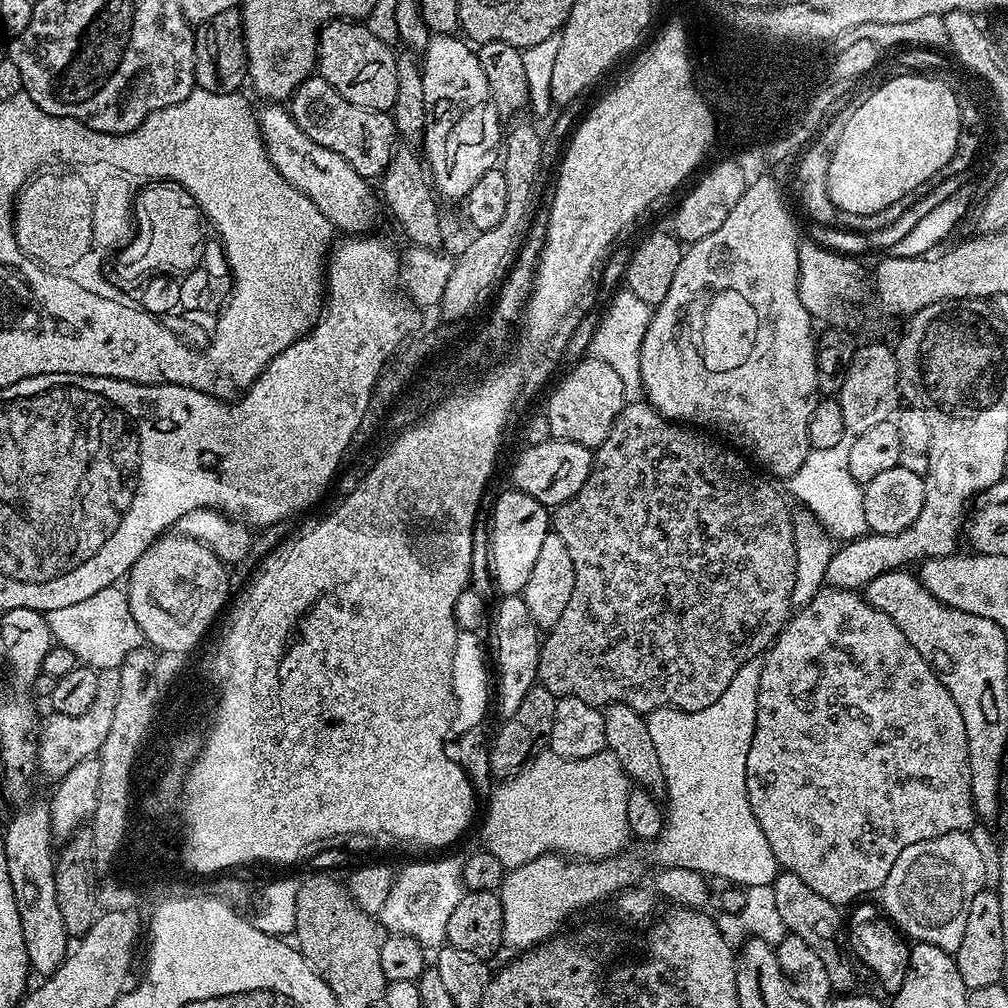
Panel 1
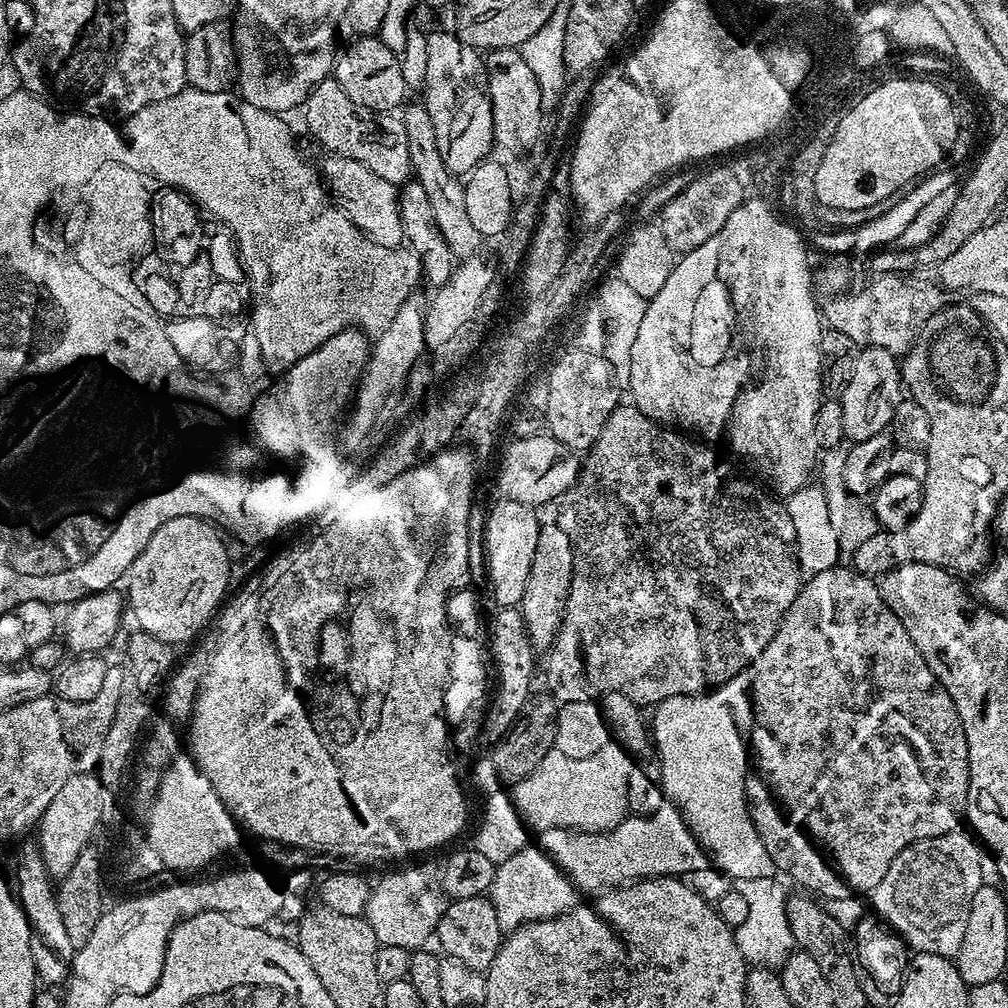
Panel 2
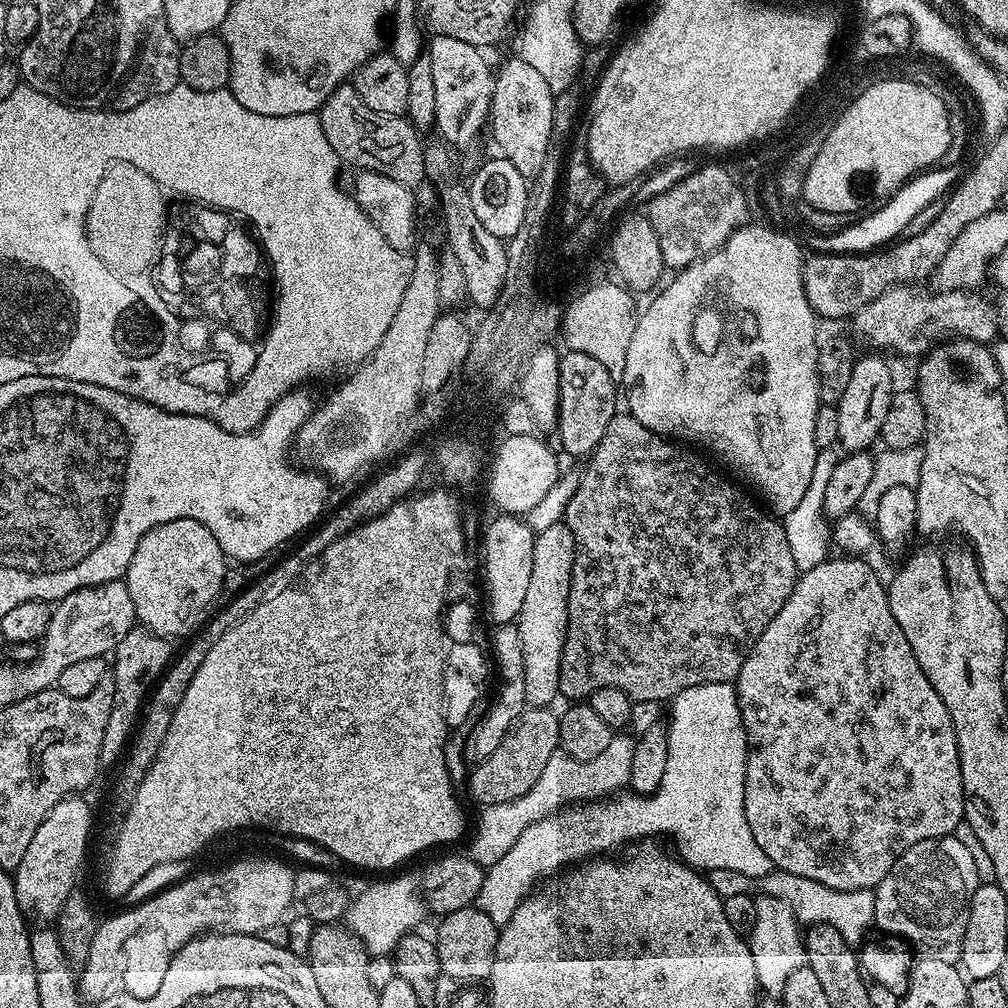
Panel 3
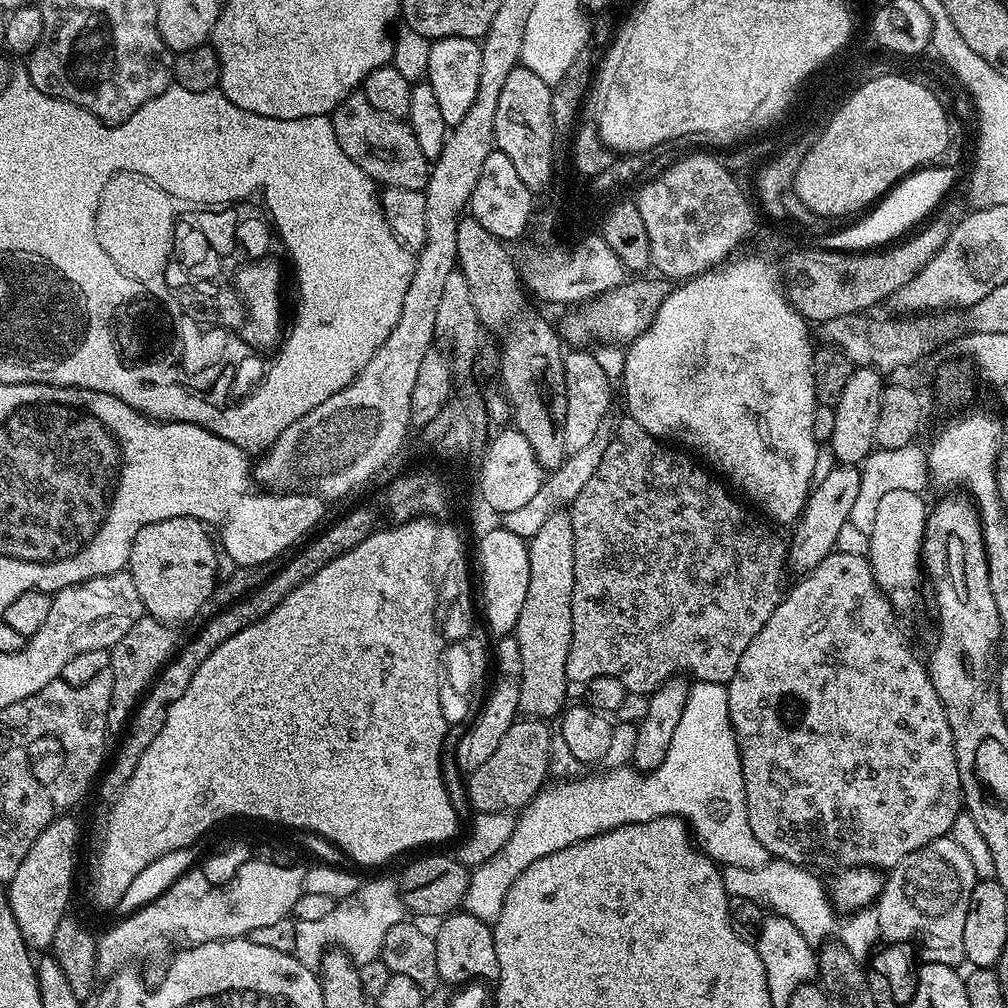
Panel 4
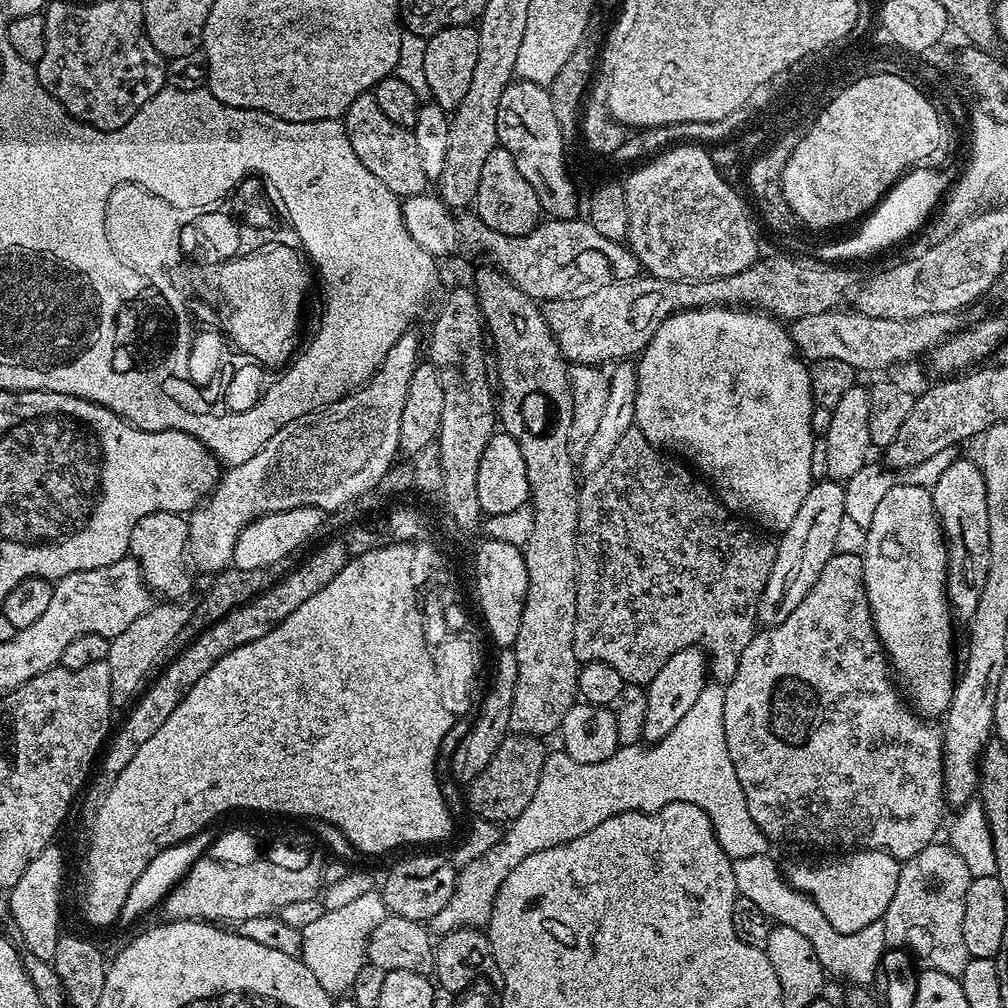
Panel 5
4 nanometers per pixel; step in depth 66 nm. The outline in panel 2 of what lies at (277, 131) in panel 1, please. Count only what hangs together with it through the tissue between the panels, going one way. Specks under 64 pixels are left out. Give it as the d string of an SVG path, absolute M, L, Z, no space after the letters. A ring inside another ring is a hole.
M331 154L326 158L322 166L320 165L320 173L333 201L376 245L383 248L401 247L406 237L400 220L400 197L397 185L379 177L368 167L353 159Z

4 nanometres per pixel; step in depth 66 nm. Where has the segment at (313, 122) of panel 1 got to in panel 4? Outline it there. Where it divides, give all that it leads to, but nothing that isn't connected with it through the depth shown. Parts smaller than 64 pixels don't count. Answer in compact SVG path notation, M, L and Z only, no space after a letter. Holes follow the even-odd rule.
M357 90L338 105L330 119L338 146L342 146L350 162L358 165L377 185L423 192L428 185L430 162L426 154L422 154L422 146L418 146L418 138L414 138L411 126L401 117L374 110L363 91Z

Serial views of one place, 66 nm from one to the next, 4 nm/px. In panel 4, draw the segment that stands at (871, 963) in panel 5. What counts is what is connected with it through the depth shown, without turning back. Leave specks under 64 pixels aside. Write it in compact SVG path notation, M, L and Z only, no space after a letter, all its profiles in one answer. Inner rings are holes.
M775 858L769 859L768 864L761 868L729 864L723 869L724 885L729 897L749 899L760 905L761 909L794 922L795 928L809 944L819 946L831 939L838 940L846 950L850 950L850 954L864 958L868 951L871 953L877 947L876 940L881 939L875 907L865 908L855 914L841 914L832 903L825 881L823 884L814 873L807 872L806 869L807 867L791 864L789 860Z

